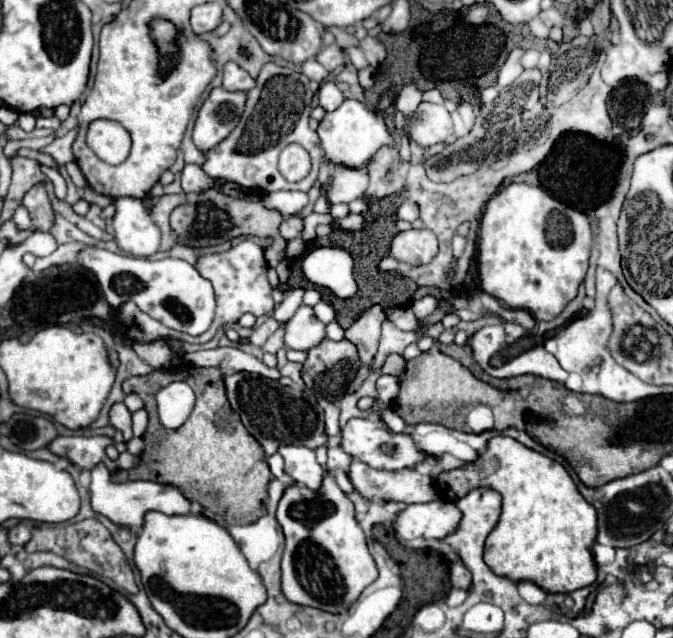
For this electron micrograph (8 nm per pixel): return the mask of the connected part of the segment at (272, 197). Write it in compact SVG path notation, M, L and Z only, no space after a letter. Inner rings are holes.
M274 191L264 195L262 201L268 209L278 209L284 217L290 217L308 205L308 195L301 191Z

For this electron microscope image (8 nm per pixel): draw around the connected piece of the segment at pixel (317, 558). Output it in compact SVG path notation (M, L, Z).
M330 473L324 477L322 487L318 491L296 483L286 487L278 503L276 519L286 535L286 547L282 557L282 591L292 603L310 605L330 613L342 613L358 599L364 587L368 587L378 577L376 563L366 547L364 531L354 519L354 505L346 497L346 493L336 485L336 479Z

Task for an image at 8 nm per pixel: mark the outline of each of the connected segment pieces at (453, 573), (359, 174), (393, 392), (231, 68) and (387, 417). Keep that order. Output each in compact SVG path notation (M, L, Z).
M454 561L450 565L450 581L452 581L452 587L470 589L472 577L470 577L470 571L466 569L466 565L462 565L462 561Z
M342 165L334 167L330 189L326 191L326 199L330 205L334 203L350 203L354 199L364 197L368 187L368 169L348 169Z
M380 375L380 379L376 381L376 389L378 389L378 397L384 405L392 405L394 399L398 397L398 377L394 375Z
M226 63L222 87L226 91L244 91L246 93L254 87L254 83L252 83L252 77L242 67L238 67L236 63Z
M386 407L380 411L380 417L382 421L386 423L386 427L392 431L392 433L404 433L406 431L406 423L402 421L402 417L398 417L398 413L394 413L392 407Z

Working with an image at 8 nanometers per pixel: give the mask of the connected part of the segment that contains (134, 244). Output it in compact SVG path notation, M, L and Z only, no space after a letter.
M118 197L114 205L116 213L112 217L112 227L118 247L128 255L154 259L154 255L162 251L162 231L144 211L142 201L134 197Z

